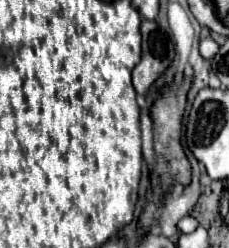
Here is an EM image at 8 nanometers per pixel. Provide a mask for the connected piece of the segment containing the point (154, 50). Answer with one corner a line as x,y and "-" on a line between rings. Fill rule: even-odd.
142,21
142,61
132,71
134,89
138,95
146,95
150,87
168,71
174,59
172,39
154,23

